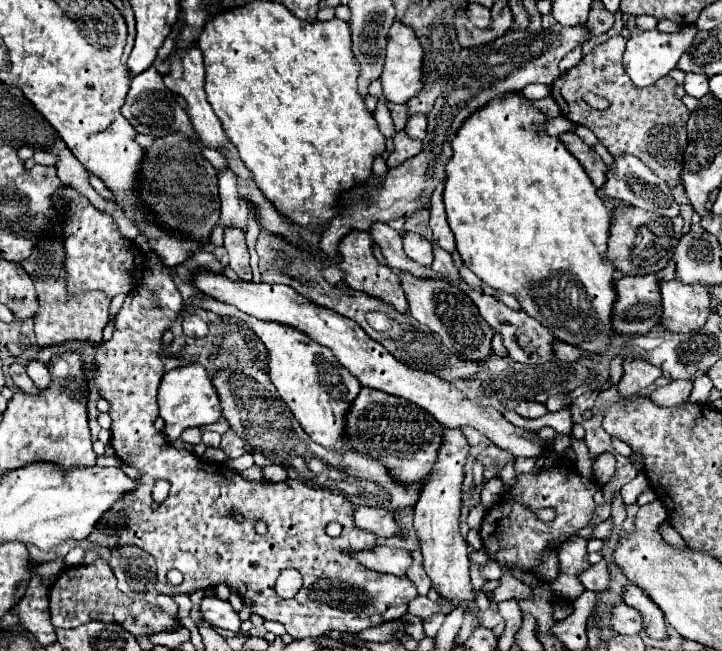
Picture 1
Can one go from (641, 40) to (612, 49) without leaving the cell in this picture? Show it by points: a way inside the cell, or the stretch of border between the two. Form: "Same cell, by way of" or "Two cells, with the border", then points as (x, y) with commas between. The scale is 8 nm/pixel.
Two cells, with the border (627, 38), (623, 54), (623, 66), (626, 70), (626, 75), (632, 80), (632, 83), (636, 84)

